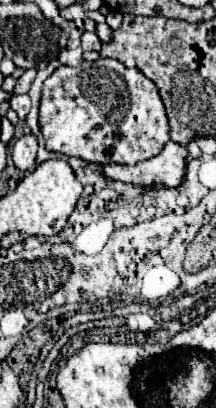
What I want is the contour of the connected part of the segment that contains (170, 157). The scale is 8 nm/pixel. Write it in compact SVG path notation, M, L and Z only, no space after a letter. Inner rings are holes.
M167 142L161 154L157 154L155 158L137 162L133 166L105 164L101 170L101 176L105 176L107 180L135 184L137 188L143 188L143 190L149 190L155 186L179 188L185 180L185 164L187 164L185 146Z

